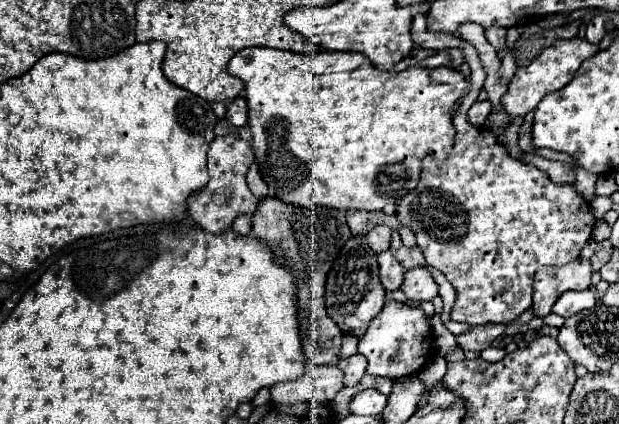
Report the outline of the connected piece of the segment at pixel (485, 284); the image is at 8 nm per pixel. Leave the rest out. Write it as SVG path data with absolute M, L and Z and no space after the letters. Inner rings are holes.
M429 29L413 31L413 41L425 49L461 47L465 51L465 61L471 65L471 91L461 101L461 107L453 119L457 131L455 153L451 153L445 161L423 161L419 187L415 187L415 191L409 191L397 205L399 223L405 223L413 229L427 265L439 269L457 289L457 301L451 311L453 321L469 325L509 323L531 307L533 275L539 267L565 265L571 259L579 257L583 245L591 237L595 217L591 215L589 203L577 195L573 185L557 185L545 171L537 169L535 165L525 165L509 157L495 135L473 127L467 121L467 111L477 101L477 95L485 81L485 71L473 45L461 37L449 33L433 33Z

